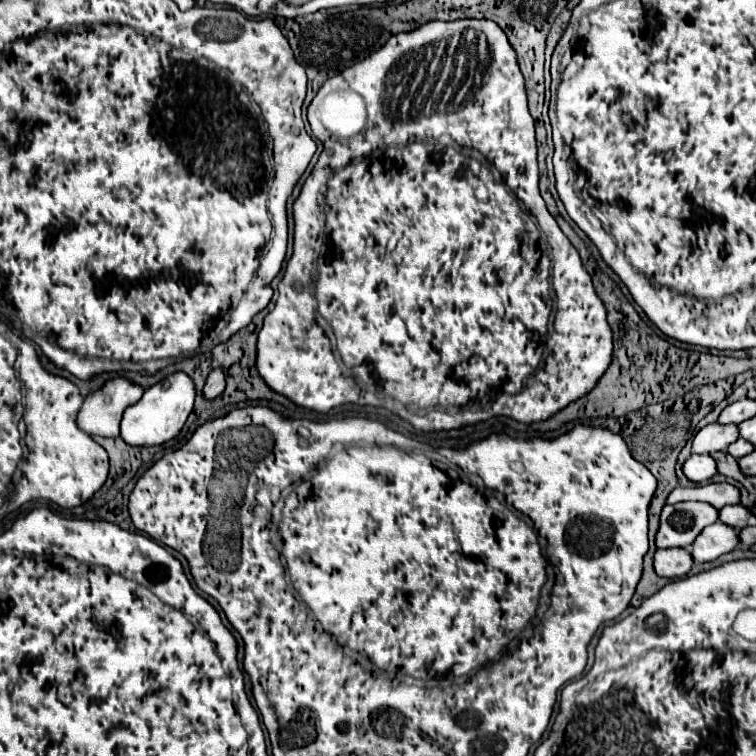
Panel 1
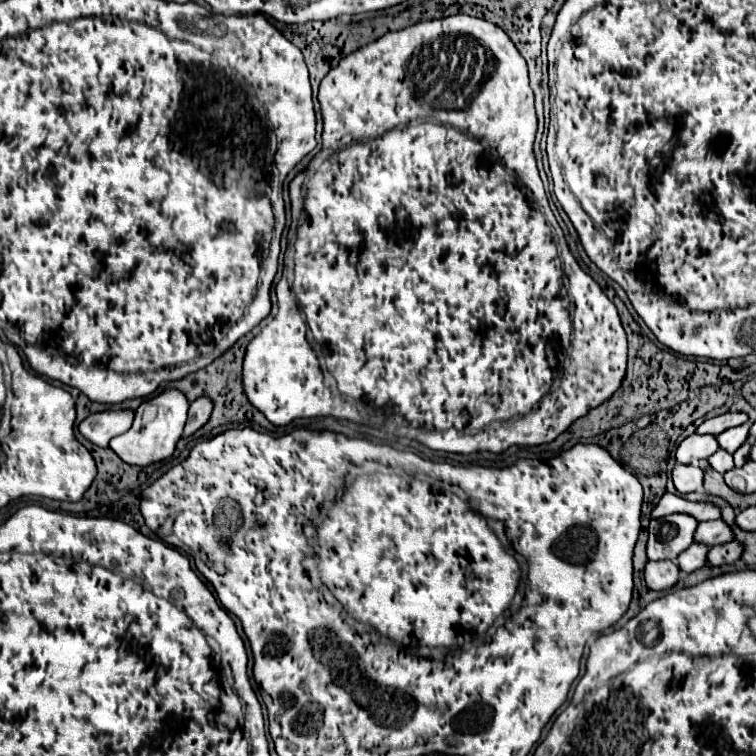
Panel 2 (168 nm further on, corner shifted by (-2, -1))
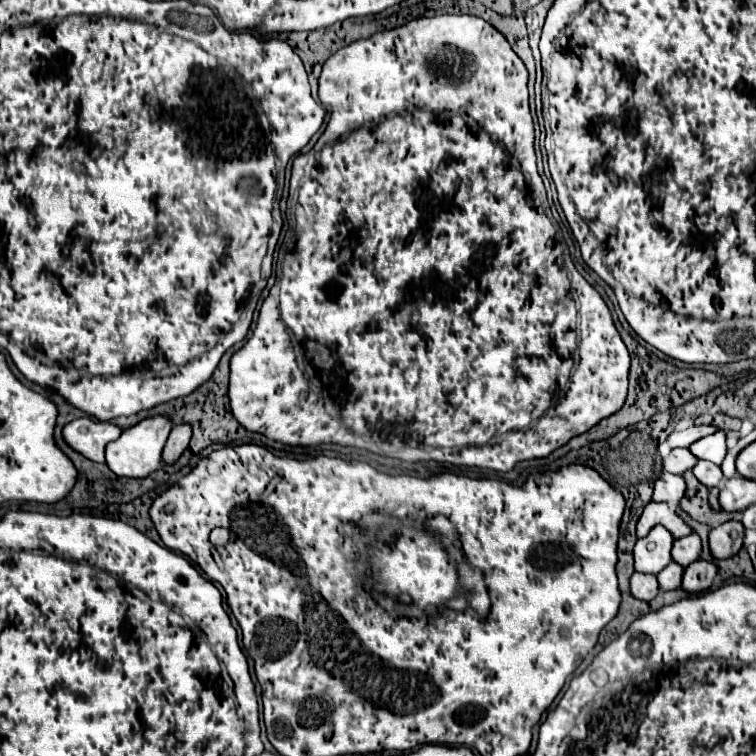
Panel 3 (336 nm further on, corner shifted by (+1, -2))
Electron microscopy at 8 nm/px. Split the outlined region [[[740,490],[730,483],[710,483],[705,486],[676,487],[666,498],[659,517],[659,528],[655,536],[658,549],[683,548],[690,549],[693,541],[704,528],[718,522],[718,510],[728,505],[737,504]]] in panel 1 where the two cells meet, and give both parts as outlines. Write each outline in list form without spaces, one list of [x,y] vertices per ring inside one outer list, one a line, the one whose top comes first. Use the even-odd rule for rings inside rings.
[[[710,483],[705,486],[676,487],[666,498],[666,504],[697,501],[711,504],[712,508],[720,508],[737,504],[740,500],[740,490],[730,483]]]
[[[688,501],[666,504],[661,510],[655,536],[658,549],[690,549],[704,528],[718,522],[718,511],[711,504]]]

